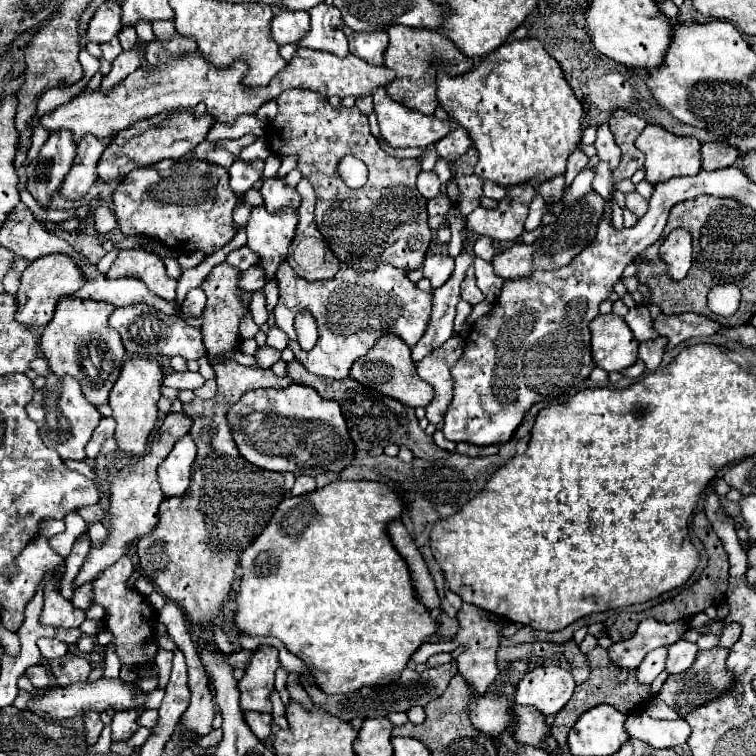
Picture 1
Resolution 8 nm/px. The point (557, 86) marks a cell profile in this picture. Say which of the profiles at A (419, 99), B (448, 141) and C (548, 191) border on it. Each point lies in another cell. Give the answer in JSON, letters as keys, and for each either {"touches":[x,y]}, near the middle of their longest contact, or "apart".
{"A":{"touches":[436,86]},"B":{"touches":[467,133]},"C":{"touches":[549,179]}}

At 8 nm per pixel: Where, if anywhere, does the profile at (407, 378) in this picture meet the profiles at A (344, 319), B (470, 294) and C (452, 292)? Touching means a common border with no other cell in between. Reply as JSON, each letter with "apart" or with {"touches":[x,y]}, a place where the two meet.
{"A":{"touches":[373,345]},"B":"apart","C":{"touches":[412,357]}}

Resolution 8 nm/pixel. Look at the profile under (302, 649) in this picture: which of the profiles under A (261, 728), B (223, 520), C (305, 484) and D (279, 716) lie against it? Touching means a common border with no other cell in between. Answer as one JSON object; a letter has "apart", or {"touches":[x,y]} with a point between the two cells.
{"A":"apart","B":{"touches":[261,531]},"C":{"touches":[304,493]},"D":"apart"}

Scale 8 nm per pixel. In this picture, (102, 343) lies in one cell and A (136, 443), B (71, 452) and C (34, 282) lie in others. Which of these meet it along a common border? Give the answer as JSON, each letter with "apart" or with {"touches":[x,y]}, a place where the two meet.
{"A":{"touches":[115,382]},"B":{"touches":[73,377]},"C":{"touches":[55,307]}}

